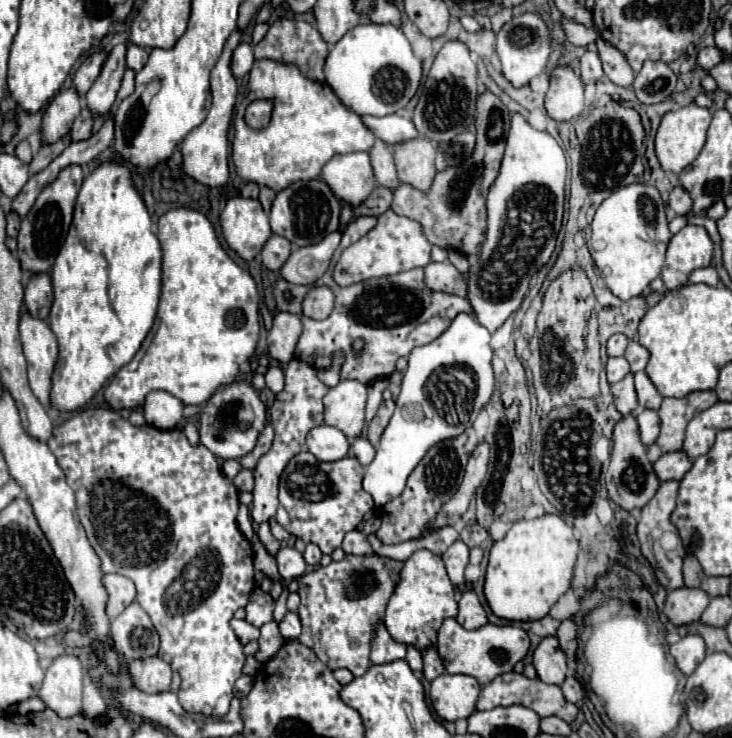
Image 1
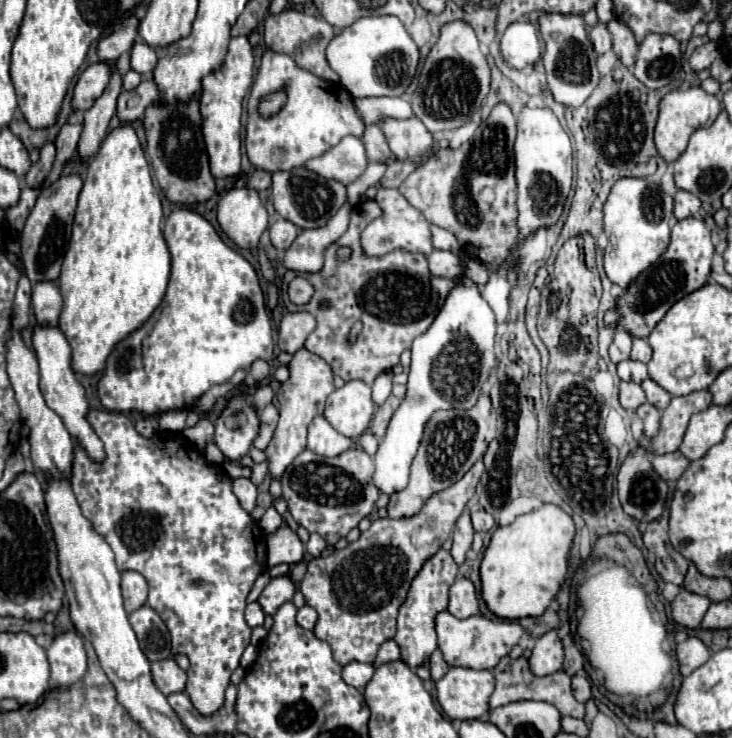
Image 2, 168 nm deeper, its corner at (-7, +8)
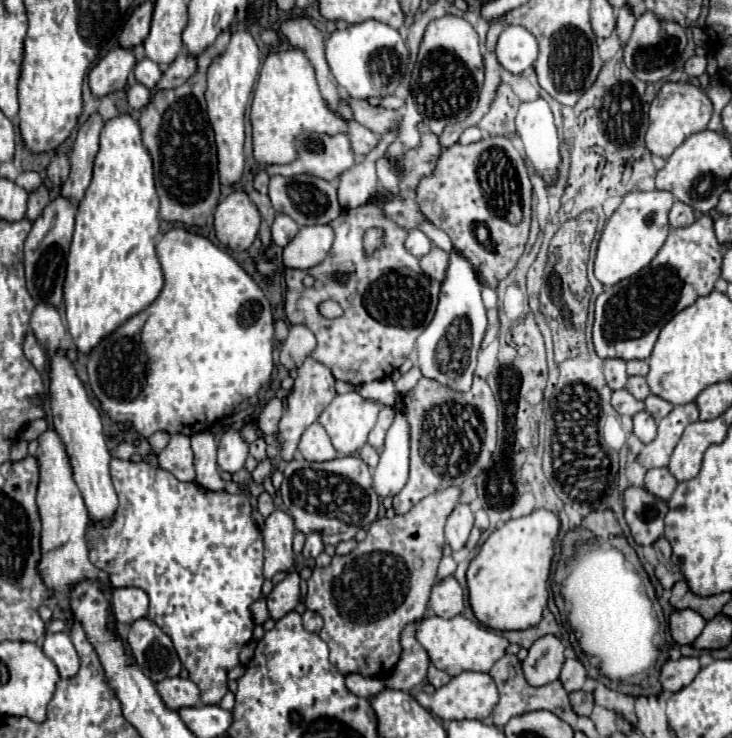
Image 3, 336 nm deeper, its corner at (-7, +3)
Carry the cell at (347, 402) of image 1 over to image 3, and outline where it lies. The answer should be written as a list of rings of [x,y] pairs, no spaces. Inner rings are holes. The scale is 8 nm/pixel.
[[[358,391],[336,395],[334,401],[318,417],[318,423],[326,429],[334,449],[340,455],[354,455],[366,445],[382,403],[364,399]]]

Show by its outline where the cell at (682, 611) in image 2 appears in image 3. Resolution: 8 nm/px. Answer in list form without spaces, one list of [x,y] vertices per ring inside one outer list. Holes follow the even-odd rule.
[[[692,609],[674,611],[670,615],[670,633],[678,645],[692,645],[694,639],[702,633],[704,625],[706,621]]]

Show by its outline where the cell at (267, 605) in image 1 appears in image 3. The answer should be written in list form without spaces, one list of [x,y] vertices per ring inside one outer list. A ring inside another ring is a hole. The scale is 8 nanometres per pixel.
[[[294,571],[294,573],[288,573],[286,579],[280,581],[274,587],[274,591],[268,595],[266,603],[268,603],[270,617],[274,621],[284,617],[286,613],[294,611],[298,601],[300,601],[300,575]]]

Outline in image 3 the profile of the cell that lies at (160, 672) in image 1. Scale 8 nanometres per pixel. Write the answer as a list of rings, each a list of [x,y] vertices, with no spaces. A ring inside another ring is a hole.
[[[172,677],[168,681],[160,681],[160,685],[156,685],[164,705],[172,711],[178,711],[182,707],[194,707],[200,699],[200,691],[198,687],[190,681],[190,679],[182,679],[182,677]]]

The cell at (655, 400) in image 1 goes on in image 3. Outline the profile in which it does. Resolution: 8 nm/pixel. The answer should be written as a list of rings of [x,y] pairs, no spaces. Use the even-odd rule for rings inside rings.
[[[648,395],[648,399],[644,401],[644,409],[656,419],[656,421],[660,421],[662,417],[666,417],[672,409],[674,409],[674,405],[672,403],[668,403],[668,401],[664,401],[664,399],[660,399],[660,397],[656,397],[656,395]]]

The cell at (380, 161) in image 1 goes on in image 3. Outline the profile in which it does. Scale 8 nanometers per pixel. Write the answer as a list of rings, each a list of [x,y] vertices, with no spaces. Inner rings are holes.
[[[344,119],[348,123],[348,139],[352,143],[352,151],[356,157],[364,157],[368,155],[368,151],[378,143],[378,137],[376,133],[372,133],[370,129],[366,129],[364,125],[356,123],[356,121],[350,121],[350,119]]]

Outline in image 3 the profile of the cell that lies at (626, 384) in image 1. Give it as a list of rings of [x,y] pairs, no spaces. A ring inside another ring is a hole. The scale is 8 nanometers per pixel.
[[[620,389],[620,391],[614,391],[612,393],[612,407],[620,413],[620,415],[636,415],[638,411],[644,409],[644,403],[642,401],[636,401],[626,389]]]

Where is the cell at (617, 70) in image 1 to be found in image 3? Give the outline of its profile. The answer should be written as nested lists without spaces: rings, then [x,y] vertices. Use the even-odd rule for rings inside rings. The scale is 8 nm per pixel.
[[[622,5],[622,7],[618,9],[618,23],[616,23],[616,31],[618,31],[618,37],[620,37],[622,45],[624,45],[624,41],[628,41],[628,37],[630,37],[630,33],[632,33],[634,21],[636,21],[636,17],[634,17],[634,13],[632,13],[632,7]]]

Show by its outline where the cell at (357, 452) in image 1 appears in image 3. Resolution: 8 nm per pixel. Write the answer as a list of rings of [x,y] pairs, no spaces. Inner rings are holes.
[[[364,445],[364,449],[360,449],[360,457],[362,457],[362,461],[370,467],[370,471],[376,467],[376,463],[378,463],[378,453],[376,453],[376,449],[372,449],[370,445]]]

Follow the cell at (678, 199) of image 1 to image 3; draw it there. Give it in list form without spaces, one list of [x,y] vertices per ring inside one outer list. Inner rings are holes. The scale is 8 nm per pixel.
[[[674,201],[672,209],[670,209],[670,225],[672,227],[688,227],[692,225],[696,219],[694,211],[688,209],[688,205],[684,205],[682,201]]]

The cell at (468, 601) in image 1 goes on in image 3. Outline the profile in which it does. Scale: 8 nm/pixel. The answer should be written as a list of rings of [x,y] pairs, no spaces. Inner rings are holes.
[[[454,577],[440,579],[432,587],[432,595],[428,601],[428,609],[438,617],[456,617],[464,609],[464,591]]]

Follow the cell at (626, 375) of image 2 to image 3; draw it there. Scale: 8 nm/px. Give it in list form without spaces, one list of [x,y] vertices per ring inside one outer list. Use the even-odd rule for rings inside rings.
[[[630,377],[626,383],[626,391],[632,393],[638,401],[644,401],[650,395],[650,389],[648,389],[644,377]]]

